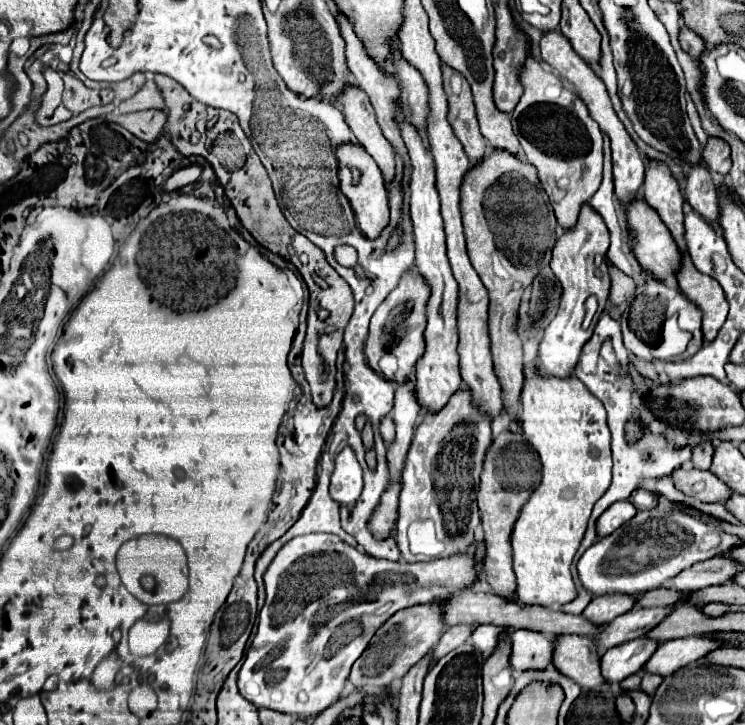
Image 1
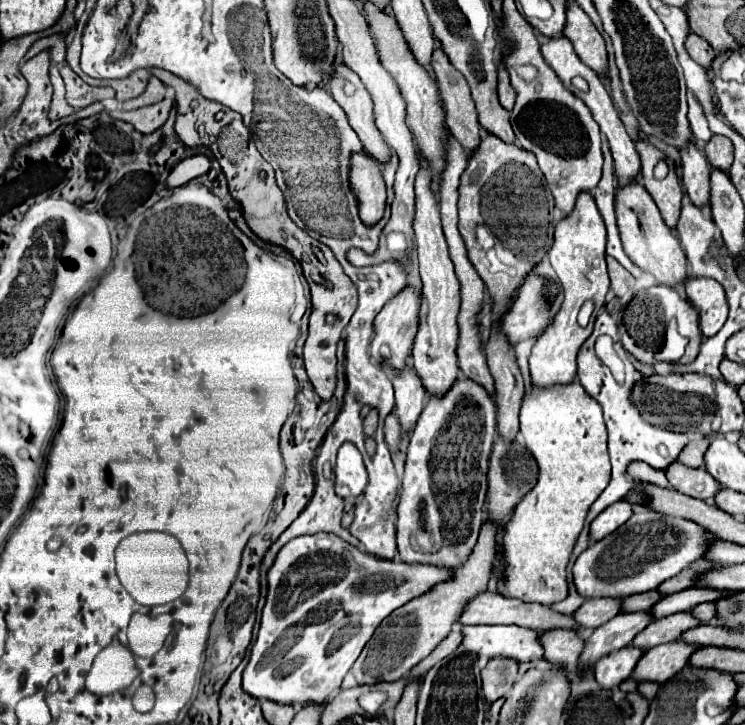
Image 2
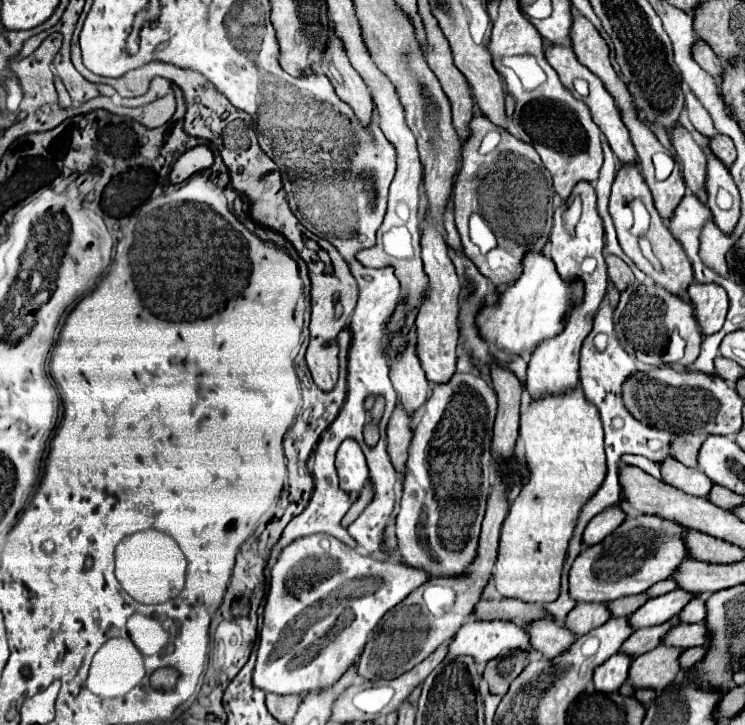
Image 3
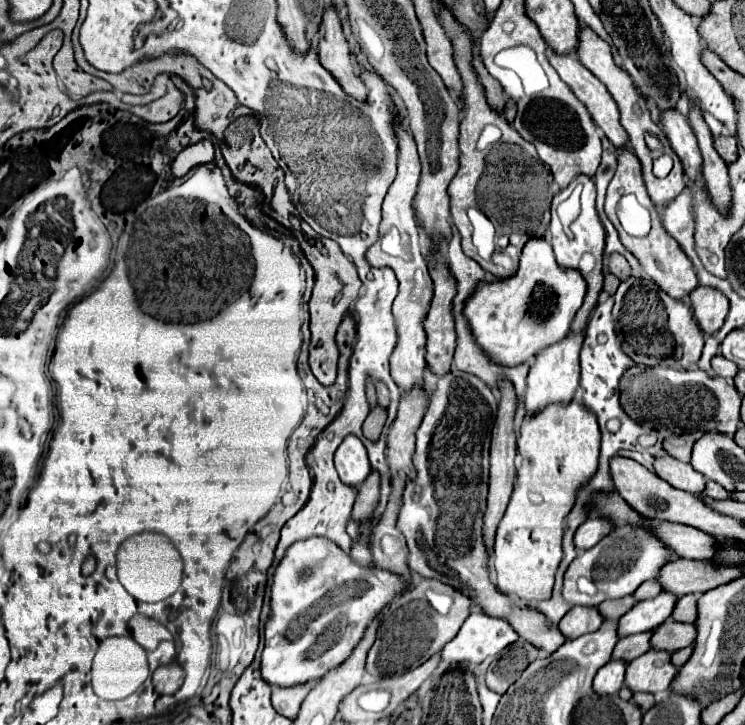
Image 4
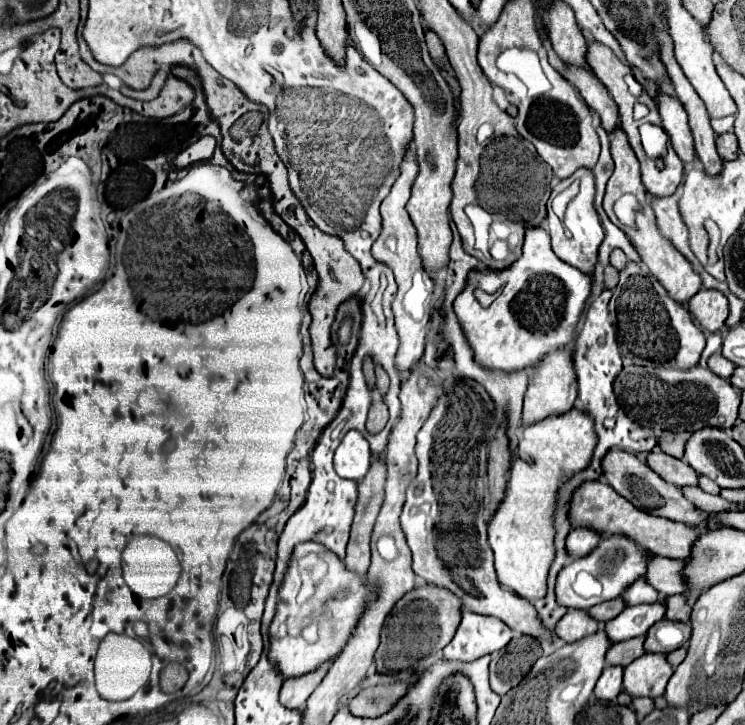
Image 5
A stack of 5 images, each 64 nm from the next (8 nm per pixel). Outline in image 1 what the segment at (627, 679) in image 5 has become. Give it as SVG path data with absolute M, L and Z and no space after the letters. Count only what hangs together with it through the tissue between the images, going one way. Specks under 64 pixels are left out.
M686 636L678 640L664 642L656 648L656 652L650 656L650 660L640 670L642 674L656 674L656 676L670 676L672 672L680 670L682 666L700 660L710 650L718 648L714 640L708 640L706 636Z

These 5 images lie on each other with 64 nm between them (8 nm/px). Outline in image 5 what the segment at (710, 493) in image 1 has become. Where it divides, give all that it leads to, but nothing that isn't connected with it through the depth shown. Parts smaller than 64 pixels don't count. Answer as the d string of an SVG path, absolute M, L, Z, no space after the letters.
M654 448L654 452L648 454L646 464L666 482L674 486L696 486L696 472L682 460L664 454L662 450Z

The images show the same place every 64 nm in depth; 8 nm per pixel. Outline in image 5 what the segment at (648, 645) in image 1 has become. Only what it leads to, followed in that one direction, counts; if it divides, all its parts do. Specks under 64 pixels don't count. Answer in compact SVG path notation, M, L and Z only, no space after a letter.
M606 666L596 688L594 694L598 700L604 702L612 702L616 700L616 696L622 692L622 668L620 666Z

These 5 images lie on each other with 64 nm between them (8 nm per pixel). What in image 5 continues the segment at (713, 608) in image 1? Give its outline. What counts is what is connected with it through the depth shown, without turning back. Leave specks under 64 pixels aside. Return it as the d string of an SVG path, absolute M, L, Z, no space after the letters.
M666 596L664 598L664 606L666 606L666 620L676 620L676 622L686 622L688 620L688 612L692 610L686 596Z

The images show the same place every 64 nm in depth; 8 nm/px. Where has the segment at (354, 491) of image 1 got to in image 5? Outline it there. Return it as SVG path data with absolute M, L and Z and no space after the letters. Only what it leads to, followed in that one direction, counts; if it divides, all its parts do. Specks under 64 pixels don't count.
M350 430L334 454L334 468L338 476L360 482L370 468L370 444L358 432Z

